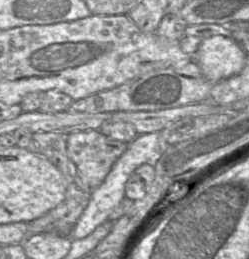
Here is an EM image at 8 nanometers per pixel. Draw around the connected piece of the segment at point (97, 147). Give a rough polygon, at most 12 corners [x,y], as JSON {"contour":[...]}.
{"contour":[[96,129],[67,135],[68,156],[91,190],[127,147]]}

